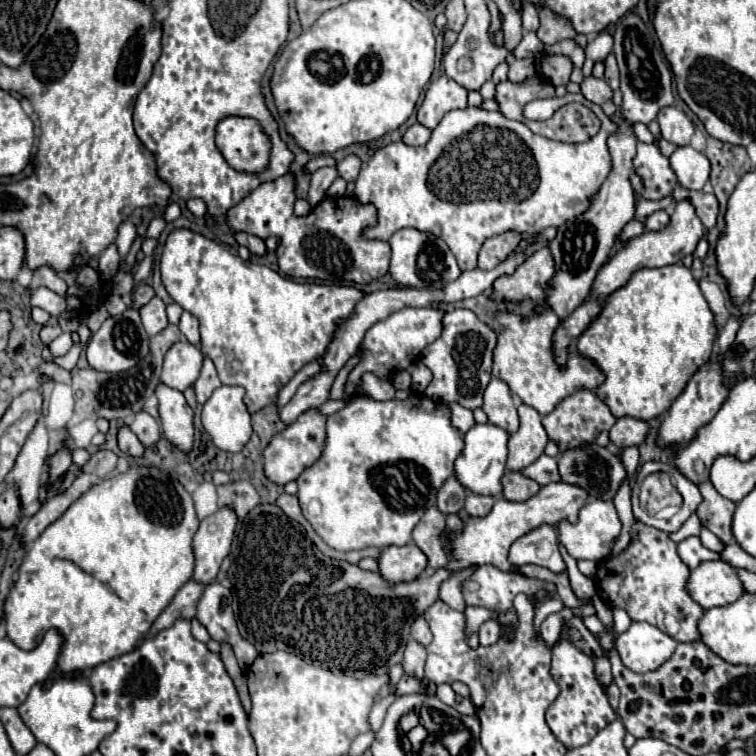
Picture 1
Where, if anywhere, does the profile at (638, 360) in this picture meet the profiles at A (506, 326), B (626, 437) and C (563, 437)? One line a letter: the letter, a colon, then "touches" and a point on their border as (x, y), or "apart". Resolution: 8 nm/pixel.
A: touches (592, 363)
B: touches (633, 417)
C: touches (605, 404)

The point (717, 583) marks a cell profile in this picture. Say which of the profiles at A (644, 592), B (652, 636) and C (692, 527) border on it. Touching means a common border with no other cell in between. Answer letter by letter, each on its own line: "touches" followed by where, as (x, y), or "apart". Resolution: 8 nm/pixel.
A: touches (690, 595)
B: apart
C: apart

